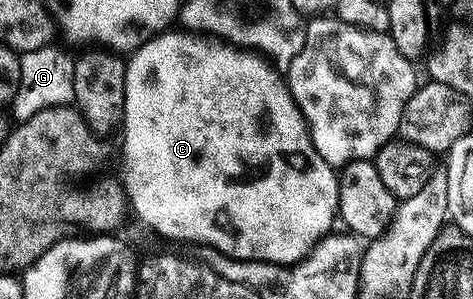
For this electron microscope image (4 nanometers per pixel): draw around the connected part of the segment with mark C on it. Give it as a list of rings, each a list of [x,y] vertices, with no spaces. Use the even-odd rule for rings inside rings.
[[[167,29],[162,33],[156,34],[154,37],[148,38],[139,44],[134,51],[130,52],[129,58],[126,60],[127,72],[125,73],[125,105],[123,106],[123,122],[121,124],[121,132],[123,131],[123,176],[121,182],[123,190],[127,193],[130,210],[135,211],[137,218],[141,219],[147,226],[152,227],[159,235],[164,235],[167,239],[184,239],[187,243],[204,243],[207,247],[216,247],[217,250],[229,259],[256,259],[265,263],[295,263],[298,259],[304,259],[312,249],[318,245],[319,240],[332,230],[331,227],[337,223],[339,213],[339,177],[336,168],[330,167],[325,161],[325,157],[321,157],[321,153],[317,153],[317,149],[311,140],[311,130],[307,128],[306,121],[299,111],[299,106],[293,101],[290,89],[287,88],[286,78],[281,74],[280,68],[276,67],[270,59],[250,50],[244,49],[239,45],[232,45],[222,39],[208,37],[202,33],[192,33],[186,29],[175,31],[176,29]]]

